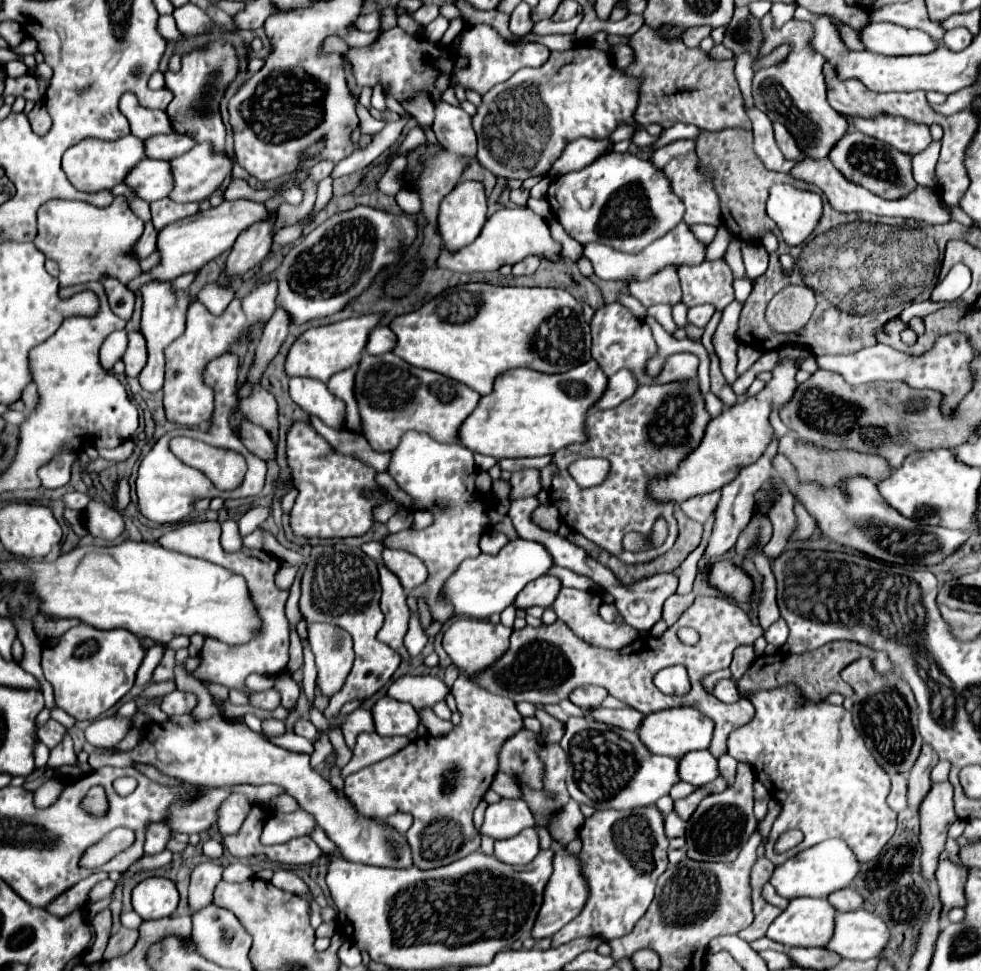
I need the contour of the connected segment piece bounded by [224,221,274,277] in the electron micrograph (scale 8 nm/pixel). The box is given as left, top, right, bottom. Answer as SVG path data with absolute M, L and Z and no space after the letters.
M272 221L256 223L238 237L226 259L224 271L228 277L244 275L268 255L272 247L272 225Z

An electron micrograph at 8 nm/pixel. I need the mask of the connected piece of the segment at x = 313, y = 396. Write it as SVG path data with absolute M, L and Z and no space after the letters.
M310 377L290 379L290 397L308 413L320 417L330 427L344 427L344 405L322 381Z

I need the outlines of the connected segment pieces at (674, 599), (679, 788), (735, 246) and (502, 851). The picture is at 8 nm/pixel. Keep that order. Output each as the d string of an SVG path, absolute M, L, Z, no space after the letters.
M694 593L688 595L672 595L666 603L664 603L664 621L670 625L674 625L678 621L678 617L692 605L694 601Z
M676 783L674 787L672 787L672 791L670 791L670 797L676 801L676 799L682 799L682 797L688 797L690 793L692 793L692 789L694 789L694 785L690 785L690 783Z
M734 239L728 245L728 249L726 249L726 261L732 267L732 271L734 271L736 277L746 277L744 263L742 263L742 255L740 255L740 239Z
M524 829L516 837L494 843L494 855L508 865L528 865L538 851L538 835L534 829Z

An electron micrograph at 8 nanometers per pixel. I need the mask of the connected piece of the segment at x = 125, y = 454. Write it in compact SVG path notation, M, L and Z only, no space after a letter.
M124 441L114 449L98 449L98 455L108 461L124 461L130 457L130 453L132 453L132 441Z

